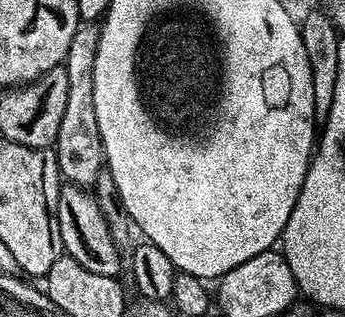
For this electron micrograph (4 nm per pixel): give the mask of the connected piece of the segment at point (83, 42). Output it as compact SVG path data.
M84 24L73 35L64 61L64 67L68 74L68 101L54 143L59 175L67 183L81 188L90 188L95 185L98 174L104 168L105 161L95 108L94 68L96 50L99 49L99 34L100 30L97 25Z

